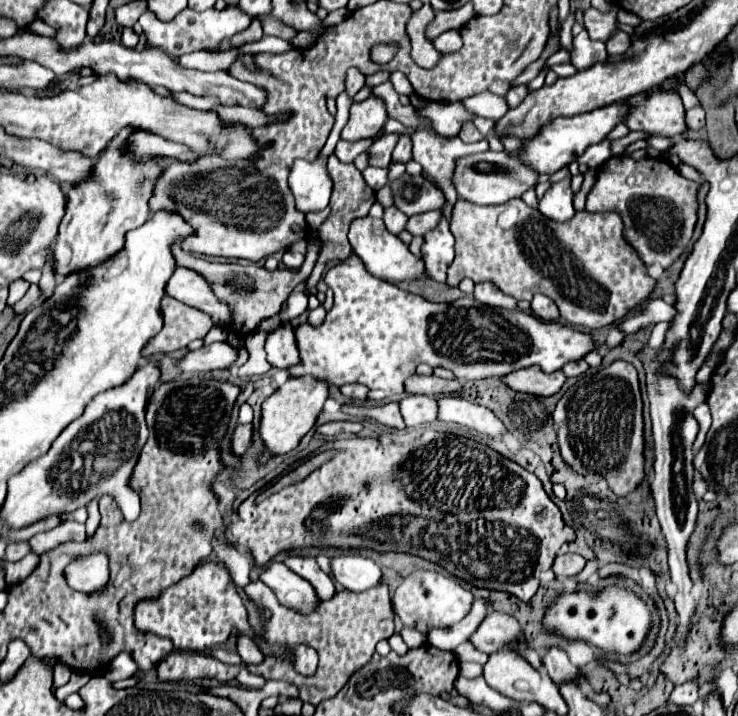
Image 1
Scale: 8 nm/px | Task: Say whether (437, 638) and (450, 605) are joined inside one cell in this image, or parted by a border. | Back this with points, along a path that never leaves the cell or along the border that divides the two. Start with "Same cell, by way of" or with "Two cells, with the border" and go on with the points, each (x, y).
Two cells, with the border (427, 634), (428, 631), (430, 631), (430, 629), (446, 628), (458, 624), (470, 612), (470, 609)

